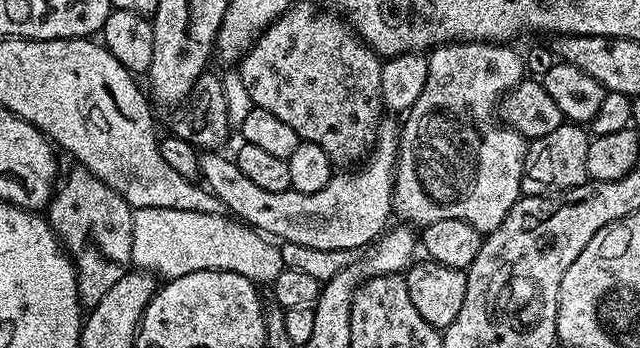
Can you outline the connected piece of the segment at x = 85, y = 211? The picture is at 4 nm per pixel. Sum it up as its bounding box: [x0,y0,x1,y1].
[48,166,134,310]

